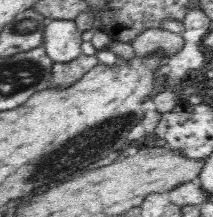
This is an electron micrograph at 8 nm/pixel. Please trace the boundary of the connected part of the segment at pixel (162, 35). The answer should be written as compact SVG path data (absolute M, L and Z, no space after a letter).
M151 27L138 32L130 43L134 48L134 52L139 55L162 49L168 57L171 57L179 51L184 40L177 33Z

